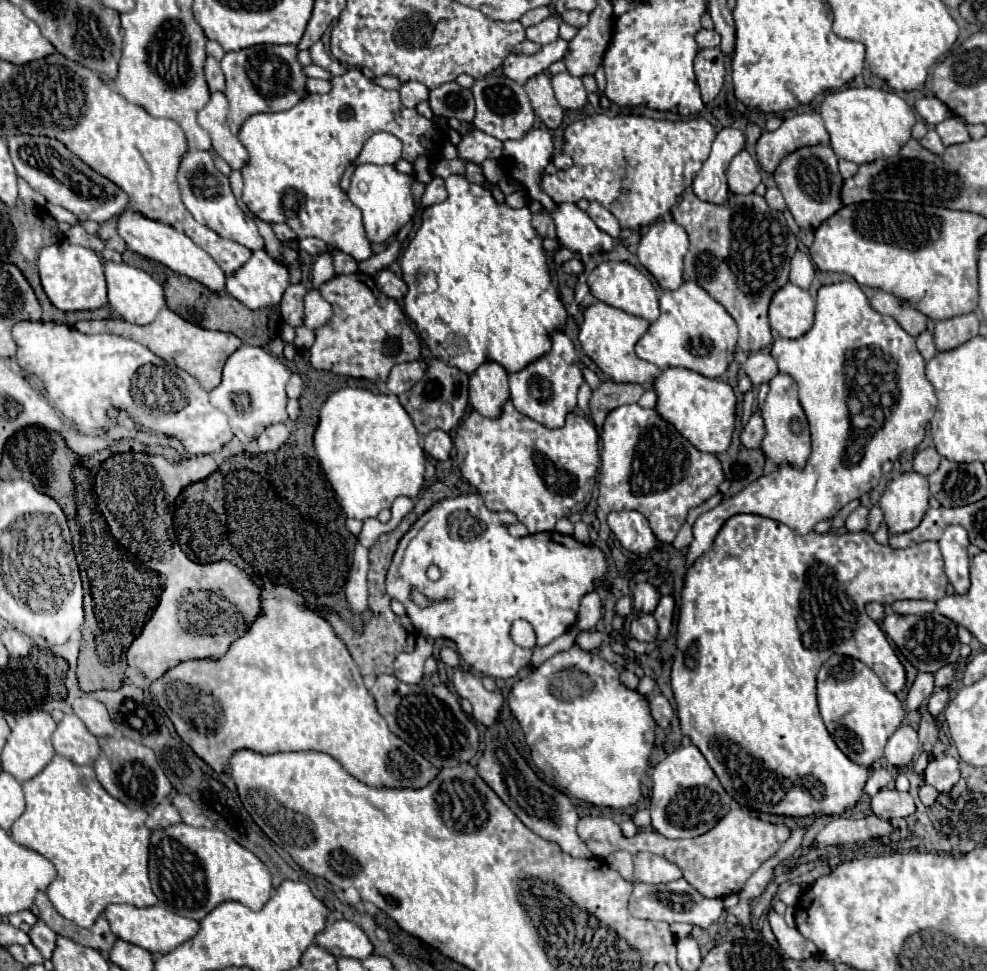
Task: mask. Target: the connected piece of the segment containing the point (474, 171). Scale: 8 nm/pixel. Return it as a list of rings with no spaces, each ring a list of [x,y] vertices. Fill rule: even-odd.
[[[471,160],[465,162],[465,176],[469,182],[475,182],[475,184],[483,184],[485,182],[485,176],[483,176],[483,168]]]

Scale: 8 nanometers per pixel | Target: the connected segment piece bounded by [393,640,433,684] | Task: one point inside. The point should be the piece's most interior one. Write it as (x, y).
(408, 666)

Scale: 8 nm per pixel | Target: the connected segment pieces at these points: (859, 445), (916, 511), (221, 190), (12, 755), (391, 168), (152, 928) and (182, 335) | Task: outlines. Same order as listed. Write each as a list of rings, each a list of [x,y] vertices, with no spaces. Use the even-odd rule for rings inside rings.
[[[853,280],[821,286],[817,292],[817,308],[813,326],[799,338],[777,338],[771,346],[779,372],[789,374],[799,386],[799,402],[807,414],[813,452],[805,468],[793,468],[789,464],[779,466],[767,476],[747,484],[731,498],[723,498],[713,510],[703,512],[693,524],[693,542],[687,554],[687,566],[707,552],[721,528],[721,524],[733,514],[759,514],[787,524],[797,534],[813,530],[813,526],[825,518],[833,518],[845,504],[871,492],[882,477],[883,462],[897,460],[901,454],[915,450],[925,436],[927,420],[931,420],[937,396],[929,380],[925,378],[925,358],[915,346],[915,338],[909,336],[895,318],[875,312],[869,306],[861,286]]]
[[[903,472],[899,478],[891,480],[879,500],[889,532],[901,534],[913,530],[929,508],[927,500],[929,484],[925,476],[917,472]]]
[[[187,150],[181,158],[179,164],[179,172],[177,172],[177,182],[179,182],[179,190],[181,190],[181,198],[183,204],[187,206],[187,210],[193,214],[193,218],[199,224],[209,226],[211,230],[215,230],[219,236],[229,238],[237,244],[247,246],[249,250],[253,248],[263,248],[263,238],[255,226],[253,220],[245,220],[243,210],[237,206],[235,196],[231,192],[229,180],[227,176],[223,176],[215,164],[213,164],[213,156],[209,152],[201,152],[201,150]]]
[[[39,708],[21,713],[17,718],[15,728],[11,730],[11,736],[3,748],[3,770],[13,774],[19,782],[27,782],[33,776],[37,776],[55,756],[55,748],[51,744],[51,734],[57,728],[57,722],[51,718],[51,714]]]
[[[361,164],[355,168],[347,196],[363,212],[365,232],[371,242],[377,242],[377,244],[385,242],[417,214],[417,208],[413,204],[411,184],[413,184],[413,178],[409,174],[401,174],[395,168],[395,164],[383,164],[383,166]]]
[[[111,904],[105,908],[105,918],[111,924],[113,934],[117,934],[121,940],[131,942],[135,946],[141,946],[149,952],[161,952],[167,954],[185,940],[191,940],[199,932],[199,922],[179,916],[175,912],[169,912],[161,906],[149,906],[149,908],[137,908],[129,904]]]
[[[163,308],[159,312],[157,320],[147,326],[137,326],[137,324],[129,324],[125,320],[111,318],[111,320],[83,320],[83,322],[77,322],[75,328],[85,334],[111,332],[111,334],[131,338],[131,340],[147,346],[153,354],[163,358],[167,364],[175,364],[181,370],[185,370],[187,374],[191,374],[193,378],[197,378],[205,390],[213,390],[221,382],[221,368],[223,368],[225,360],[241,346],[241,340],[235,334],[205,330],[201,326],[195,326],[195,324],[183,320],[179,314],[175,314],[169,308]]]

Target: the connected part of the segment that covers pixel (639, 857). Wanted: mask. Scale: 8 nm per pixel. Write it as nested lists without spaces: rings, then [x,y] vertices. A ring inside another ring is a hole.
[[[649,852],[635,854],[635,872],[633,872],[635,882],[667,884],[667,882],[679,880],[679,878],[683,878],[683,872],[673,862],[669,862],[661,856],[649,854]]]

